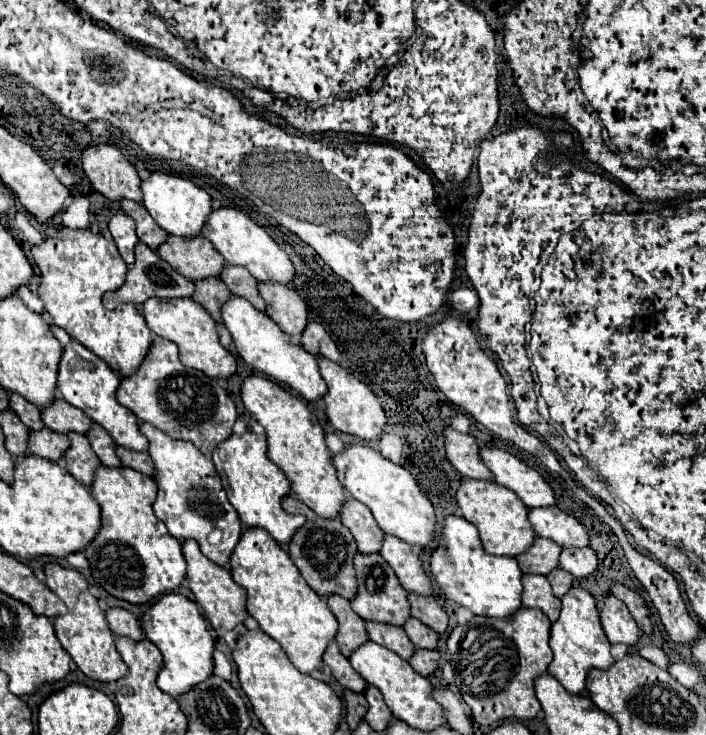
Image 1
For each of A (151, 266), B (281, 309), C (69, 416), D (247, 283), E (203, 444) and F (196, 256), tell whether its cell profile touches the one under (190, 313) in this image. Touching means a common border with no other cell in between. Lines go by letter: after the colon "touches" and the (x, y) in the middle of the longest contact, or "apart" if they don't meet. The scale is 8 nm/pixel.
A: touches (164, 298)
B: apart
C: apart
D: apart
E: touches (187, 366)
F: apart

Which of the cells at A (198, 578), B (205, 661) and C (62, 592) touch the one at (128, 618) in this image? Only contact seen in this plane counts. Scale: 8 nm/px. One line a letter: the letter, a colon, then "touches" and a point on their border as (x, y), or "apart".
A: apart
B: touches (142, 629)
C: touches (109, 625)

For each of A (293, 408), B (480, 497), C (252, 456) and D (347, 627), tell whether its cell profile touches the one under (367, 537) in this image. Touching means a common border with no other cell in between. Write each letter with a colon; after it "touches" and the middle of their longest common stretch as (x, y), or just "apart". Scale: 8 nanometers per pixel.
A: touches (342, 507)
B: apart
C: apart
D: apart

